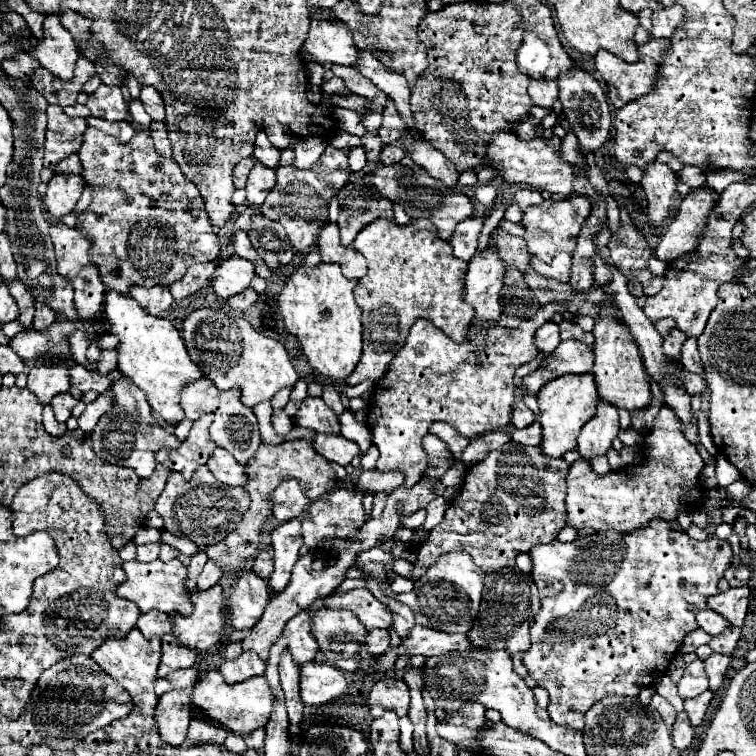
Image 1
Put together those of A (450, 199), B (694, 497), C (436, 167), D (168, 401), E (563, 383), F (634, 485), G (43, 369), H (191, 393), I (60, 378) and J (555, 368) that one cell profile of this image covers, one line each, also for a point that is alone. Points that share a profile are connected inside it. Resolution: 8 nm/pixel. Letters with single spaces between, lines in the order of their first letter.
A
B F
C
D
E
G I
H
J

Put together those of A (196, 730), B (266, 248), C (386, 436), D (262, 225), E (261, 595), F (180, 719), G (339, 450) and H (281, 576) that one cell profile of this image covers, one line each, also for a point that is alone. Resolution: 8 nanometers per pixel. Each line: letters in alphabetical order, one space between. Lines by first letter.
A
B D
C
E
F
G
H

